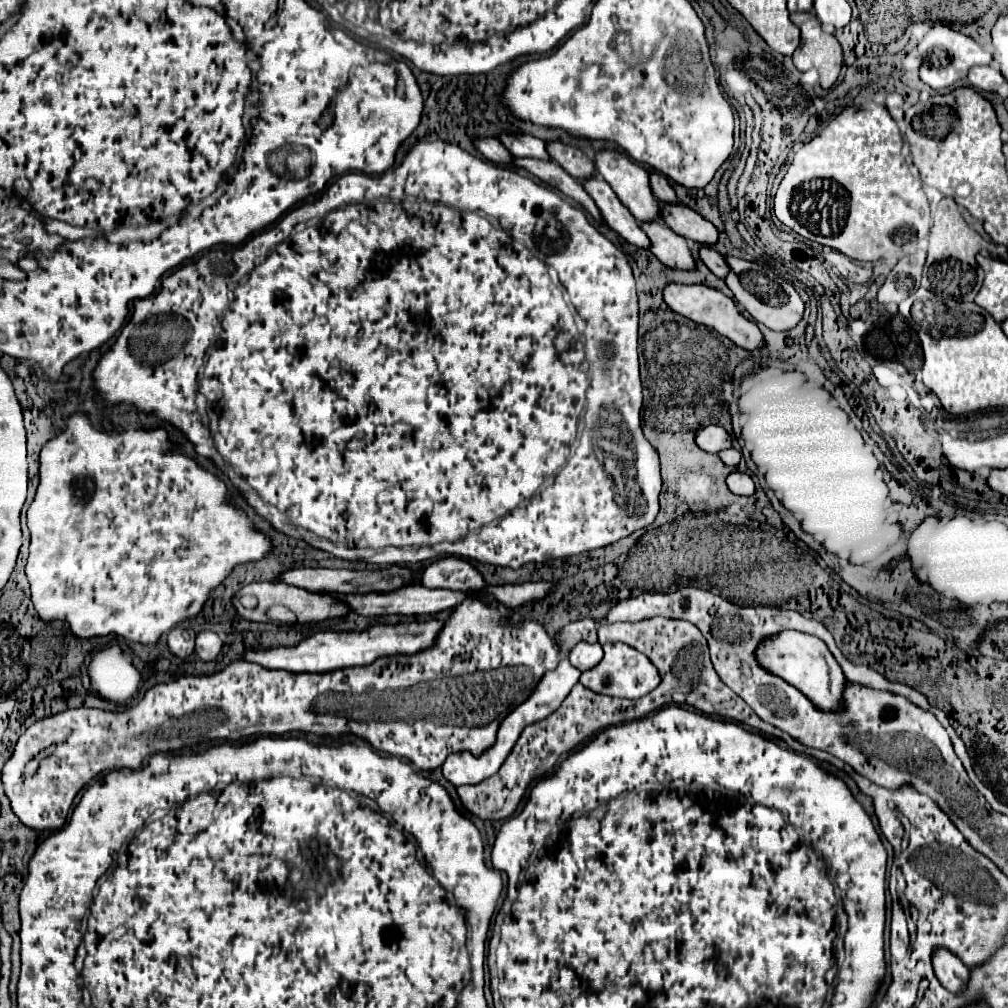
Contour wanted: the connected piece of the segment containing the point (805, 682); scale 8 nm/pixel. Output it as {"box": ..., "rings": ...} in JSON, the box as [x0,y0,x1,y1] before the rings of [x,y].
{"box":[757,631,847,711],"rings":[[[781,631],[775,637],[761,643],[761,647],[757,649],[757,659],[767,671],[783,677],[787,683],[791,683],[803,695],[807,695],[807,699],[819,711],[843,711],[843,689],[847,687],[847,679],[843,675],[841,665],[835,661],[835,657],[821,639],[811,637],[807,633]]]}

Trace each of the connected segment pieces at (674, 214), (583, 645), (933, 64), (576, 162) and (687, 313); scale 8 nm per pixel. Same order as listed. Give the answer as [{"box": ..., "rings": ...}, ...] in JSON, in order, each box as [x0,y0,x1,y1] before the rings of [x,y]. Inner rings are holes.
[{"box":[659,203,719,245],"rings":[[[665,203],[659,207],[659,215],[665,221],[665,225],[681,237],[693,239],[695,243],[701,243],[701,245],[717,243],[719,233],[713,227],[713,223],[709,223],[707,219],[703,219],[699,213],[695,213],[685,205]]]},{"box":[569,641,603,671],"rings":[[[579,641],[571,651],[569,651],[569,661],[573,667],[577,667],[579,671],[587,671],[591,667],[595,667],[603,657],[603,649],[599,643],[587,643],[587,641]]]},{"box":[917,25,991,89],"rings":[[[935,25],[929,29],[929,33],[921,39],[917,45],[917,51],[921,51],[921,67],[919,67],[919,77],[923,83],[927,83],[933,89],[945,89],[951,87],[953,83],[961,81],[967,77],[967,71],[975,65],[987,65],[991,63],[991,53],[987,53],[981,45],[977,45],[971,37],[957,33],[945,25]]]},{"box":[547,141,595,179],"rings":[[[547,141],[547,151],[549,151],[549,157],[561,165],[571,177],[575,179],[587,179],[591,175],[595,175],[595,165],[593,161],[589,161],[583,151],[571,147],[571,145],[565,145],[561,141]]]},{"box":[663,283,763,349],"rings":[[[667,283],[665,289],[663,289],[663,301],[669,305],[671,311],[695,321],[695,323],[701,323],[705,327],[711,327],[715,329],[719,335],[723,337],[729,337],[735,345],[743,347],[743,349],[755,349],[755,347],[761,347],[763,345],[763,335],[761,331],[757,329],[757,325],[749,319],[745,319],[741,315],[741,311],[737,309],[737,305],[733,303],[733,299],[729,299],[727,295],[723,295],[721,291],[717,289],[711,289],[707,285],[683,285],[683,283]]]}]

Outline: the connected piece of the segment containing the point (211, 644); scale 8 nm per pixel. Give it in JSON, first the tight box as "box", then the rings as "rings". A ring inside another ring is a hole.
{"box":[195,631,221,661],"rings":[[[201,631],[195,643],[195,655],[201,661],[215,661],[221,651],[221,639],[213,631]]]}

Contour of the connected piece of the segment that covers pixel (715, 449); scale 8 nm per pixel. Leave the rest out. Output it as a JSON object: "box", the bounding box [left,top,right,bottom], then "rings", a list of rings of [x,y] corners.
{"box":[695,425,731,453],"rings":[[[707,425],[703,429],[697,431],[695,435],[695,443],[709,453],[719,453],[721,449],[729,449],[731,447],[731,437],[729,433],[719,427],[719,425]]]}

